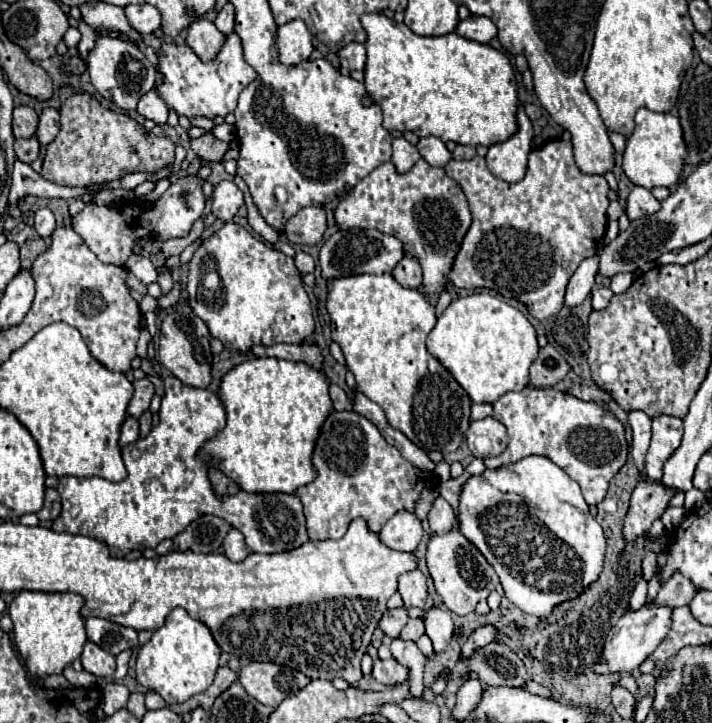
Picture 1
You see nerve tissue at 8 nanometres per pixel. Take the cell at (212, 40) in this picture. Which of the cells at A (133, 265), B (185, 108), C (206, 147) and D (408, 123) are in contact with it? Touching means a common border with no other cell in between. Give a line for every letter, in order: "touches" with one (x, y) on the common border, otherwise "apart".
A: apart
B: touches (199, 57)
C: apart
D: apart

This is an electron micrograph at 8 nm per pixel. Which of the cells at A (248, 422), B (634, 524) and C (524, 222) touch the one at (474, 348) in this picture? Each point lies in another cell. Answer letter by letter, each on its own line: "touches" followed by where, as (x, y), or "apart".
A: apart
B: apart
C: touches (493, 293)

